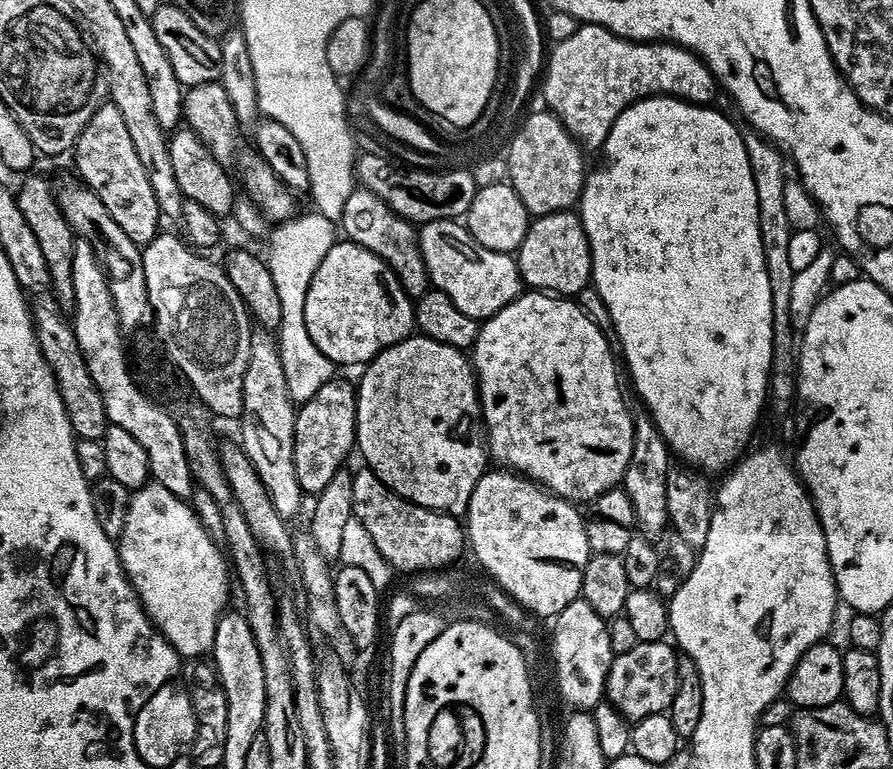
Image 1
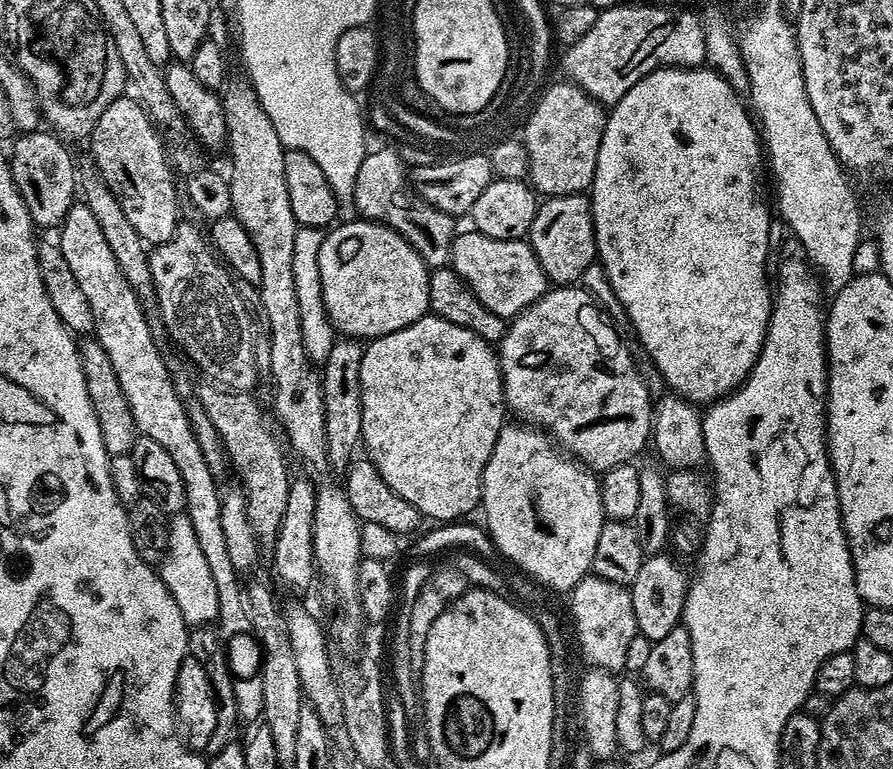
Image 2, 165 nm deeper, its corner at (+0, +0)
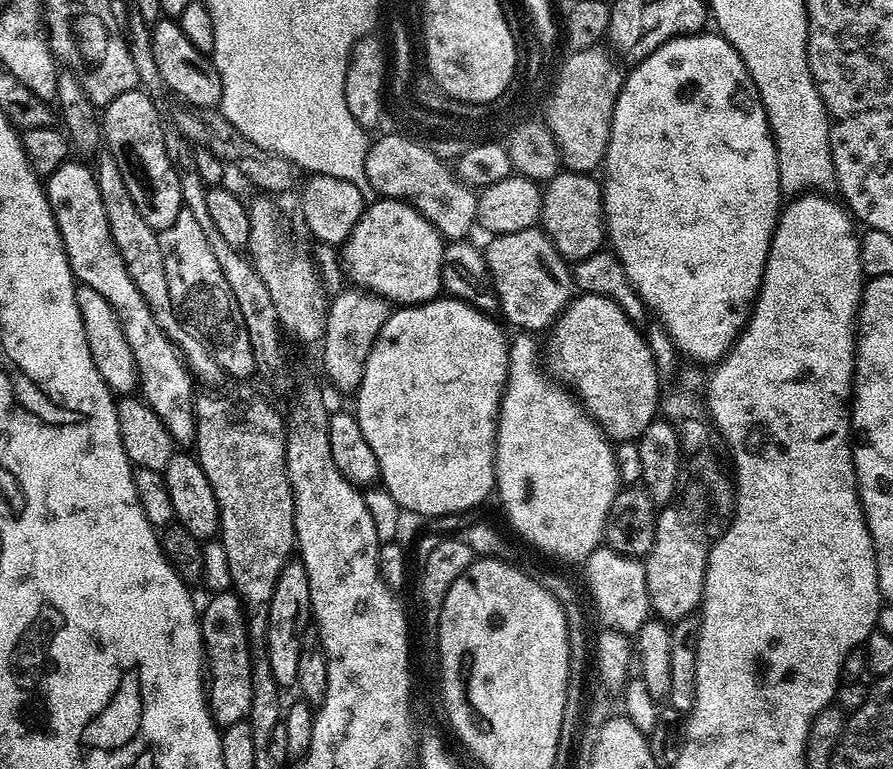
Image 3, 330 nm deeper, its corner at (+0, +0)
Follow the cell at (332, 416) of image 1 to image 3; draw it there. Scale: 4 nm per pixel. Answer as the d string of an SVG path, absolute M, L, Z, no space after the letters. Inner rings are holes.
M289 562L278 574L278 582L274 586L274 598L270 598L270 618L268 619L268 649L270 650L270 667L274 670L274 678L279 682L281 689L288 690L296 684L298 678L299 654L304 643L304 631L310 628L312 620L312 607L310 606L310 582L299 562Z

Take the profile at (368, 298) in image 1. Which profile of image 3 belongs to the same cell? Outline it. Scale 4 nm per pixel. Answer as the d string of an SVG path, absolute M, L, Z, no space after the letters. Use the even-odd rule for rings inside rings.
M376 198L339 249L345 277L355 287L373 292L396 306L424 304L441 295L440 275L445 241L418 209L403 200Z

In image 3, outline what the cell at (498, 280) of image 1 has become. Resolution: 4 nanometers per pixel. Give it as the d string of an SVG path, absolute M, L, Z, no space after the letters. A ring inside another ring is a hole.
M539 227L518 230L514 234L492 236L489 241L488 248L485 247L483 253L492 275L492 284L500 299L503 319L508 319L516 330L523 330L528 334L537 334L536 332L540 331L543 333L551 329L556 317L567 308L569 300L574 296L574 281L569 261L558 254L548 235Z

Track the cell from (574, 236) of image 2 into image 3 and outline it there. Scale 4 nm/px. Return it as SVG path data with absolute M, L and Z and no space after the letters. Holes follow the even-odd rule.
M557 172L542 188L539 227L548 235L558 254L569 262L601 251L603 244L600 243L606 240L604 189L601 181L586 172Z

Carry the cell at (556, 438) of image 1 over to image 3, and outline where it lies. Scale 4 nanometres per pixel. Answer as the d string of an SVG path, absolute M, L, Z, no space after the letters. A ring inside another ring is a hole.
M580 294L569 300L567 308L556 317L547 336L547 371L563 387L574 393L609 440L639 440L642 430L646 430L646 426L657 419L662 395L662 377L656 372L655 360L645 340L645 333L628 321L626 314L622 314L622 310L609 296Z

